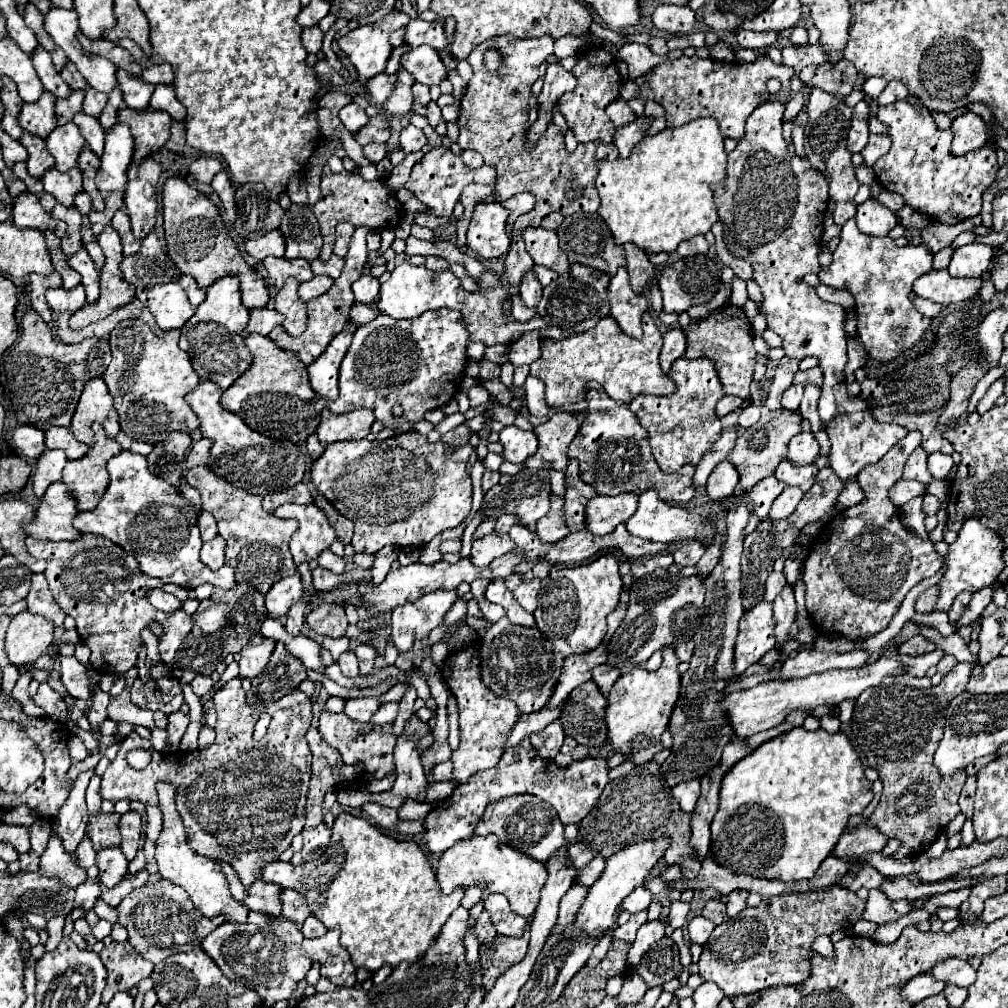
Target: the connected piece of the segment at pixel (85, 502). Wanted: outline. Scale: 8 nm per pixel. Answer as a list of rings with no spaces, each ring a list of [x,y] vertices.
[[[93,426],[93,432],[95,446],[89,450],[89,454],[79,462],[69,460],[63,470],[63,482],[69,486],[71,494],[75,494],[81,512],[97,508],[109,482],[107,462],[123,452],[115,440],[105,436],[105,430],[101,426]]]

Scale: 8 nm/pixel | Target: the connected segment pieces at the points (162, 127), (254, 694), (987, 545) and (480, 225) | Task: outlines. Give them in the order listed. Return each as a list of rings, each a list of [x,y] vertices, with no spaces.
[[[131,110],[119,112],[119,122],[127,124],[135,138],[135,164],[141,164],[147,156],[159,152],[171,136],[171,116],[159,110],[147,110],[147,114],[131,114]]]
[[[277,642],[277,648],[269,664],[265,666],[263,674],[259,674],[251,682],[251,690],[247,692],[247,702],[251,706],[275,702],[297,690],[303,680],[307,680],[307,670],[303,662],[291,656],[283,642]]]
[[[971,518],[963,524],[957,540],[953,544],[949,544],[949,554],[945,556],[945,564],[947,564],[947,572],[941,578],[941,594],[939,594],[939,602],[937,602],[937,610],[947,612],[953,598],[957,594],[961,594],[963,590],[969,592],[977,592],[983,586],[991,586],[995,584],[999,572],[1003,570],[1005,562],[1003,562],[1003,536],[995,530],[989,530],[987,526],[983,526],[979,520]]]
[[[497,202],[477,204],[467,228],[467,246],[481,258],[499,258],[509,252],[511,236],[507,236],[507,208]]]

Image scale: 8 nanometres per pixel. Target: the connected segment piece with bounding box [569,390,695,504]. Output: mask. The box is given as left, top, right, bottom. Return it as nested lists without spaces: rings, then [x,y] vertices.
[[[587,392],[587,416],[581,422],[581,430],[575,436],[575,442],[571,442],[569,458],[579,460],[581,478],[587,484],[595,486],[595,490],[599,490],[603,496],[617,496],[621,492],[643,494],[649,488],[655,488],[659,492],[659,498],[671,504],[683,504],[695,496],[695,468],[685,466],[675,474],[663,474],[653,460],[647,430],[643,430],[625,402],[613,400],[605,392]]]

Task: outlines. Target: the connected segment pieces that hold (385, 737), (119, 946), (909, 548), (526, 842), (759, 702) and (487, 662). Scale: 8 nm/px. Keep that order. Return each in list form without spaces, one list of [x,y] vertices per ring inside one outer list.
[[[359,698],[359,700],[349,700],[345,706],[345,714],[335,714],[335,712],[323,712],[319,718],[319,732],[323,734],[325,742],[333,748],[339,750],[343,762],[347,766],[363,764],[361,776],[363,778],[375,778],[381,780],[383,776],[391,774],[395,770],[393,762],[393,750],[395,750],[395,734],[393,734],[393,724],[383,724],[375,726],[371,724],[371,716],[383,706],[379,698]]]
[[[111,942],[99,956],[109,972],[107,986],[101,996],[103,1004],[109,1004],[117,992],[131,990],[153,972],[153,964],[143,960],[143,956],[139,956],[129,942]]]
[[[909,432],[903,440],[899,440],[877,464],[867,466],[856,477],[857,482],[865,492],[865,500],[859,506],[853,506],[849,510],[843,510],[835,514],[829,524],[821,528],[821,538],[817,534],[813,548],[805,562],[805,586],[807,586],[807,612],[813,622],[813,626],[821,634],[839,634],[849,640],[855,638],[867,638],[881,630],[885,630],[899,610],[905,594],[919,584],[921,580],[933,576],[943,566],[943,556],[937,554],[935,544],[929,538],[919,538],[913,532],[909,532],[901,524],[899,510],[889,502],[887,494],[893,488],[893,484],[901,478],[903,466],[907,456],[921,444],[919,432]]]
[[[519,794],[515,798],[503,798],[503,800],[489,804],[485,808],[485,814],[481,816],[479,824],[475,826],[473,836],[487,836],[487,834],[497,834],[497,838],[503,844],[507,844],[535,860],[541,860],[541,862],[545,862],[549,858],[549,854],[565,842],[563,824],[559,822],[559,816],[555,814],[555,810],[551,810],[551,806],[547,806],[547,802],[543,802],[535,796],[529,796],[529,794]]]
[[[881,656],[877,662],[867,664],[859,670],[829,670],[823,674],[811,674],[805,678],[787,678],[787,680],[771,680],[765,684],[759,684],[751,690],[743,692],[731,692],[725,696],[723,710],[727,710],[733,730],[737,736],[753,736],[757,732],[775,728],[785,722],[785,718],[793,710],[811,710],[821,704],[837,706],[843,700],[857,700],[863,690],[879,686],[879,682],[887,676],[901,676],[907,672],[907,666],[895,658]]]
[[[501,618],[485,632],[479,650],[483,682],[493,692],[497,692],[501,698],[511,698],[523,714],[537,712],[547,706],[555,686],[559,684],[565,656],[555,652],[551,642],[543,638],[537,628],[515,626],[507,622],[507,618]]]

